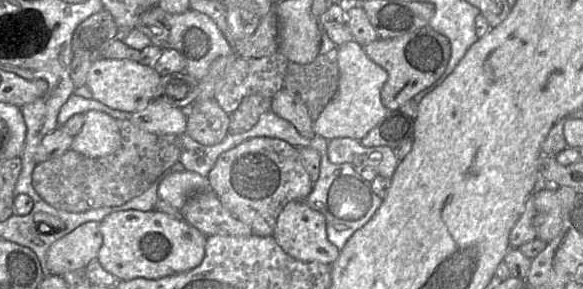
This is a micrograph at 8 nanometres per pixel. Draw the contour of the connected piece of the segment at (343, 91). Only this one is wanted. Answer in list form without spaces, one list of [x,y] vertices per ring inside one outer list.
[[[354,40],[337,47],[339,84],[335,96],[313,121],[313,130],[326,140],[351,138],[360,140],[374,128],[386,115],[387,110],[381,102],[381,89],[387,81],[387,72],[374,63],[364,48]]]

